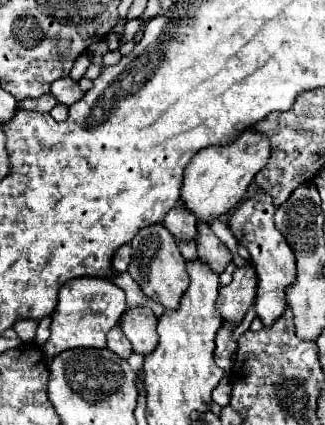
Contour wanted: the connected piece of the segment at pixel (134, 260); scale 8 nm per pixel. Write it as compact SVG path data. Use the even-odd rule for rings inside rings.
M157 223L151 227L143 227L131 241L131 249L133 253L131 253L131 263L127 271L139 283L141 291L149 299L161 303L167 309L177 307L183 291L189 285L189 277L185 271L185 259L177 249L175 237L163 227L163 223Z

